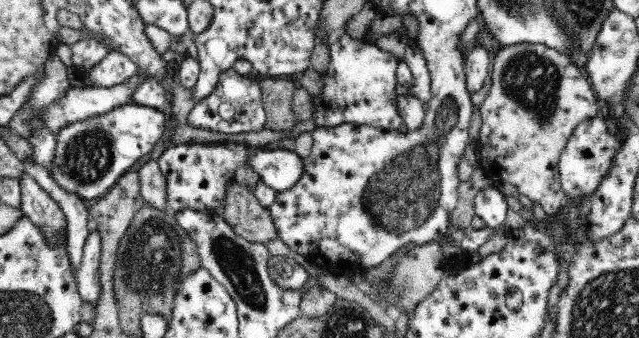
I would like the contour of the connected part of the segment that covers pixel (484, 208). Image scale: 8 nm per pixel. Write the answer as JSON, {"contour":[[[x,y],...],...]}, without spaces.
{"contour":[[[493,184],[481,191],[478,191],[474,200],[475,216],[483,219],[485,228],[493,230],[504,226],[508,211],[505,196]]]}

